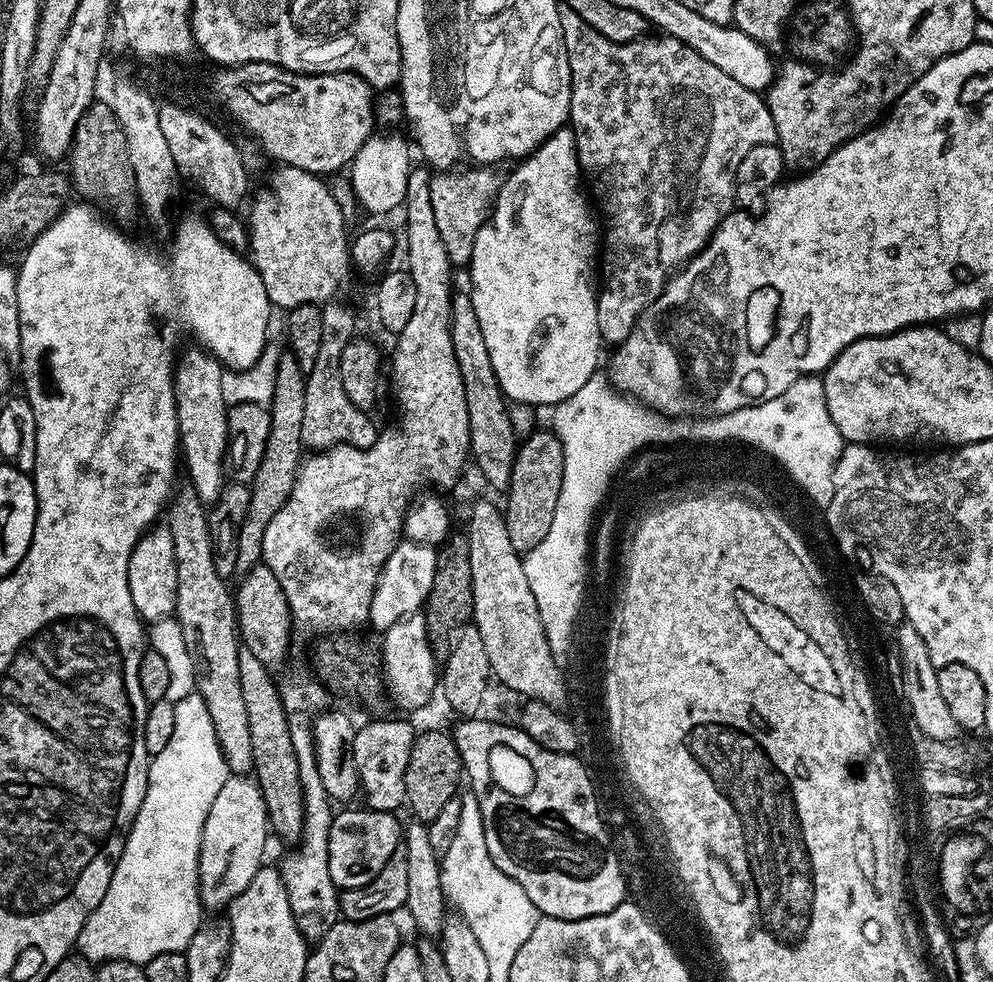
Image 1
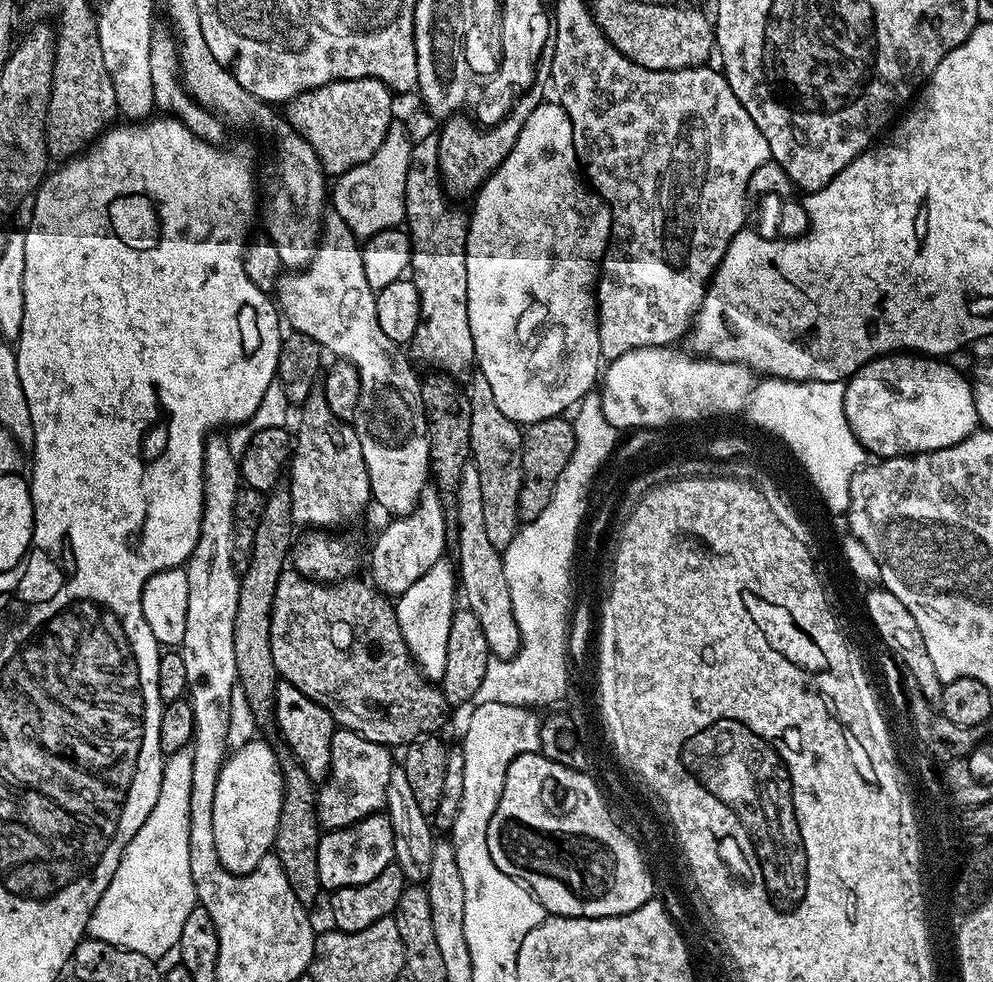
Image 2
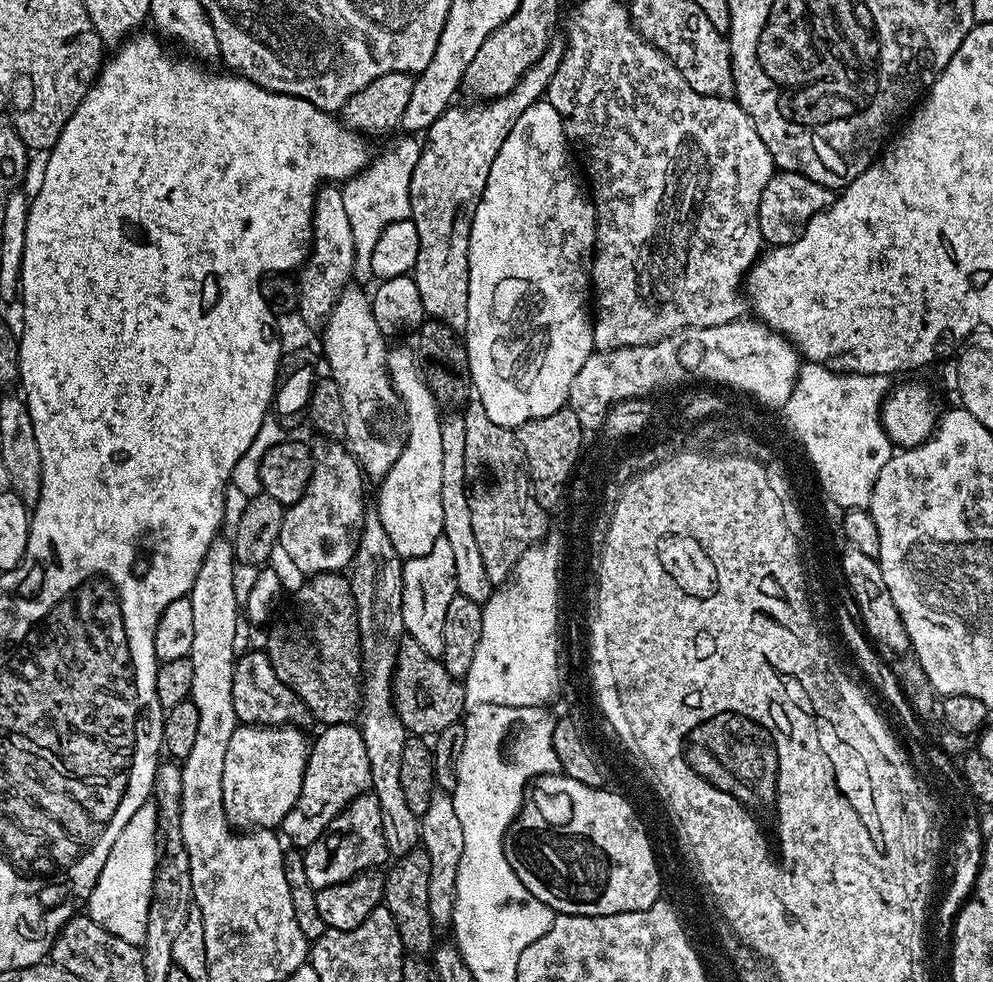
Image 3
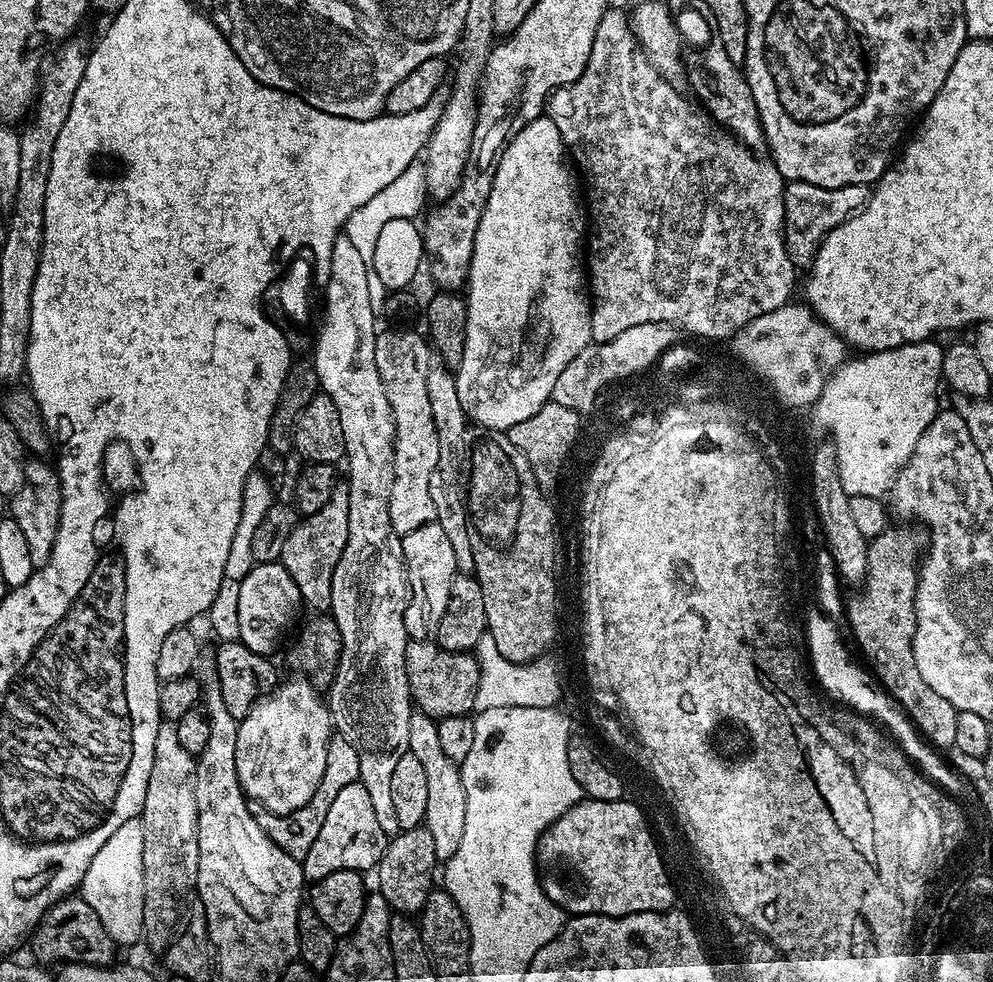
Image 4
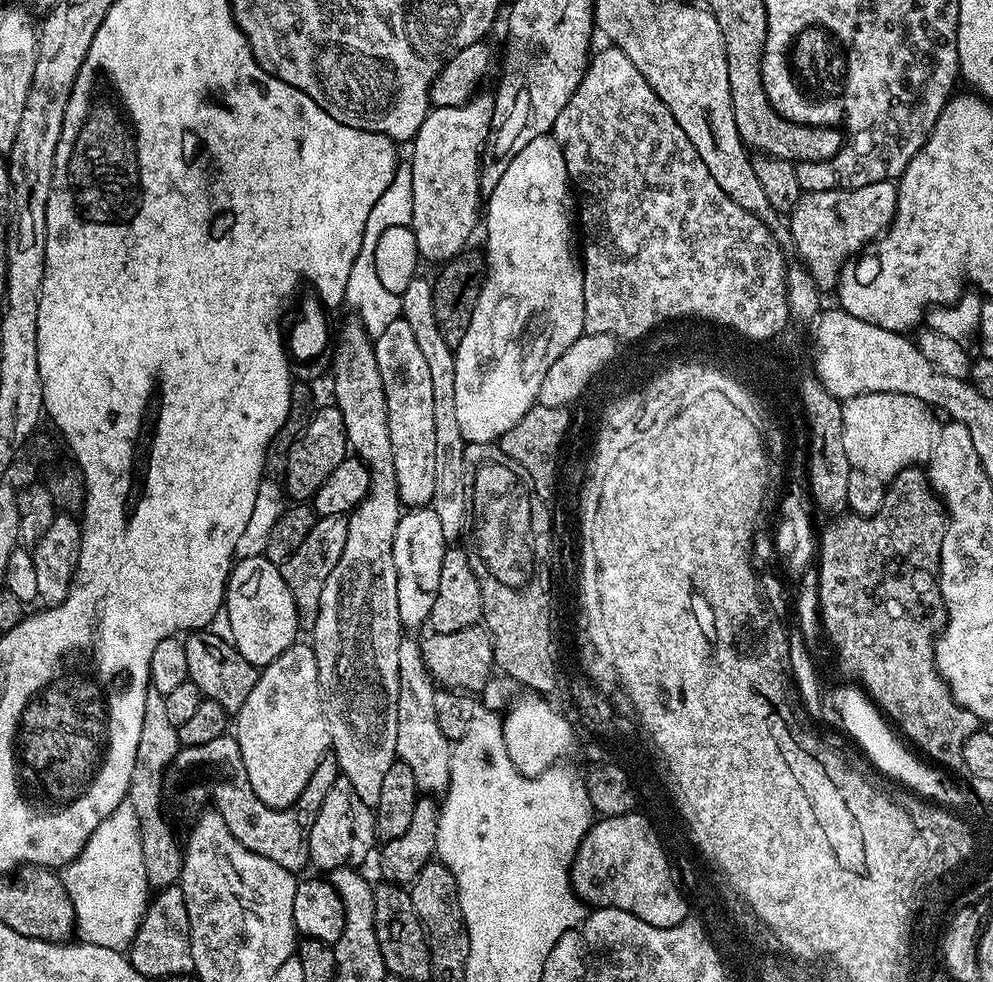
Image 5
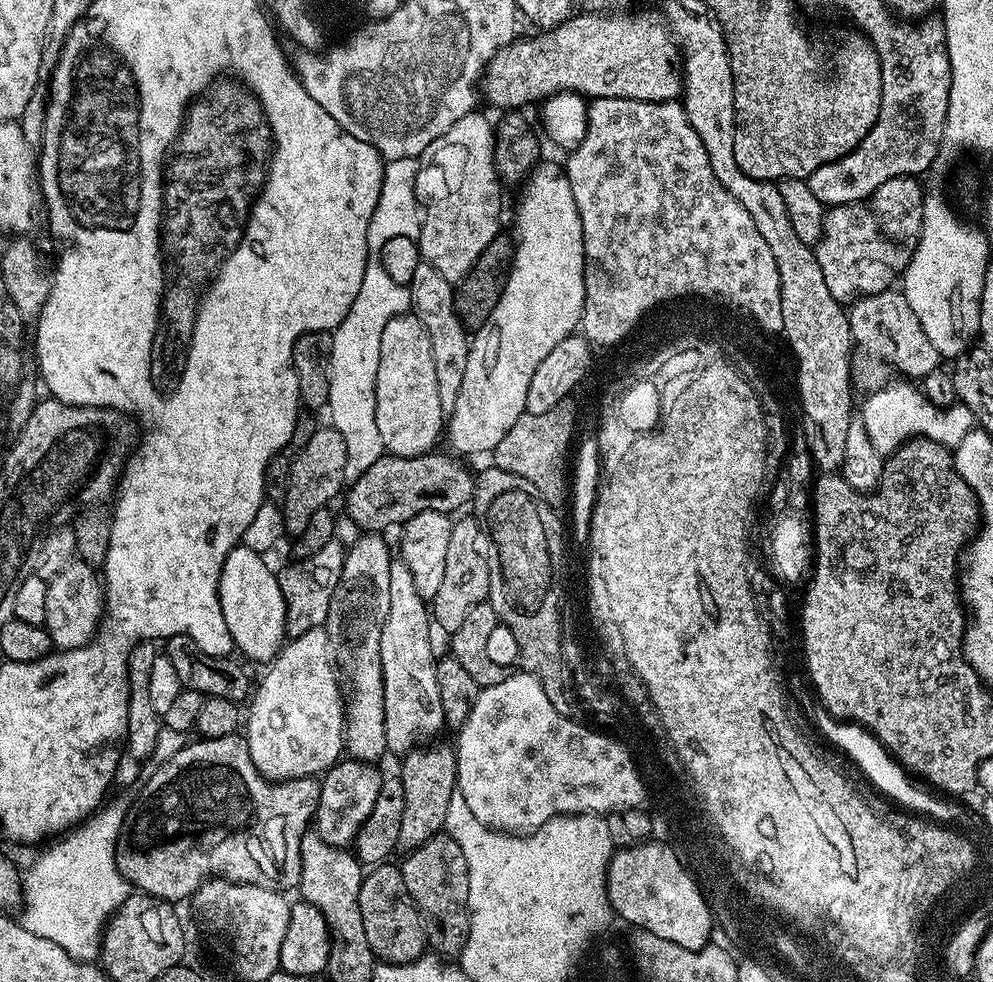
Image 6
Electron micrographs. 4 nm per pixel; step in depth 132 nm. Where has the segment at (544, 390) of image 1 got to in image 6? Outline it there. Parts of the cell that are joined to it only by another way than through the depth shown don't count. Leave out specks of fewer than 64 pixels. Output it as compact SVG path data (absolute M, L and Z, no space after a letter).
M540 162L536 164L535 168L529 172L526 180L523 181L522 189L520 192L520 201L516 204L516 232L514 231L514 251L512 253L512 269L508 272L508 281L503 290L500 291L498 302L494 306L491 316L481 328L475 329L474 335L470 340L470 347L468 350L468 357L466 358L466 374L462 374L462 390L458 390L458 398L456 399L456 408L450 413L450 419L446 424L446 440L452 443L451 451L456 454L464 454L460 452L488 452L491 453L498 446L498 442L502 442L502 438L510 430L510 426L514 426L514 422L518 422L520 416L525 415L526 412L526 390L530 390L530 378L534 378L534 370L538 370L538 366L542 363L542 358L546 358L546 354L550 354L550 350L554 350L554 346L558 346L558 342L562 342L562 338L573 335L580 328L580 319L584 313L584 231L582 230L582 218L578 214L578 206L574 202L574 190L570 190L570 182L568 181L567 171L563 167L560 168L556 164L545 164Z

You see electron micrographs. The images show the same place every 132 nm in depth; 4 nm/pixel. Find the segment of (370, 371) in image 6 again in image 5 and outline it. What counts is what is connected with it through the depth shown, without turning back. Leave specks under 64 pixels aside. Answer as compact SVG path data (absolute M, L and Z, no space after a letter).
M404 162L399 165L386 190L382 190L382 198L374 202L374 210L370 210L370 218L366 218L366 230L362 234L362 246L358 250L358 258L354 258L353 269L345 288L344 300L356 307L359 323L363 325L369 337L375 338L390 326L390 322L401 319L400 297L390 294L378 274L374 271L374 246L378 246L378 238L382 230L390 230L390 226L409 226L414 214L414 186L412 185L412 165Z

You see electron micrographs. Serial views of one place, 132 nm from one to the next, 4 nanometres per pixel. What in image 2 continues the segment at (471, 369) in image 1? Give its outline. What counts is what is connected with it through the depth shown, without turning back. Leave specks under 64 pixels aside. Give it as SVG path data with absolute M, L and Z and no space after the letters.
M473 375L472 388L467 389L470 402L470 446L472 454L471 463L478 470L478 479L482 482L482 514L484 515L486 534L494 546L504 549L514 538L514 534L520 531L522 521L518 510L518 496L522 490L524 475L522 474L522 446L524 445L524 433L521 425L514 423L502 410L498 410L498 402L494 402L494 390L490 390L490 382L482 375Z

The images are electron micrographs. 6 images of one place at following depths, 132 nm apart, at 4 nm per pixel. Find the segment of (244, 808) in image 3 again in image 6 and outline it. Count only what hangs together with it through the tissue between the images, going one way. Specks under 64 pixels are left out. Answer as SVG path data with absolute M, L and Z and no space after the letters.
M311 628L306 634L291 637L267 668L268 673L257 688L255 685L247 705L249 708L246 708L246 739L254 766L273 782L297 780L303 776L319 777L341 759L345 751L344 702L327 632L323 628Z

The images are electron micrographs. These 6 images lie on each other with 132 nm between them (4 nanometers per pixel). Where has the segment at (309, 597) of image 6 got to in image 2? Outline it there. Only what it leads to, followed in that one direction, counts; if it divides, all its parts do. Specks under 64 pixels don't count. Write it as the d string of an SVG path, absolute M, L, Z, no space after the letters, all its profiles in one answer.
M314 390L308 395L308 401L302 405L304 412L304 424L308 429L305 432L295 433L294 436L294 451L290 456L290 472L292 468L292 484L288 488L288 493L292 499L292 522L293 525L300 526L300 524L305 524L303 527L308 530L340 530L343 524L348 524L351 520L356 520L360 516L360 511L363 510L367 504L370 504L372 500L372 491L370 490L370 478L366 474L366 462L360 456L359 451L357 451L358 445L354 435L354 428L351 423L339 420L332 411L328 409L328 404L324 401L324 393L320 390Z

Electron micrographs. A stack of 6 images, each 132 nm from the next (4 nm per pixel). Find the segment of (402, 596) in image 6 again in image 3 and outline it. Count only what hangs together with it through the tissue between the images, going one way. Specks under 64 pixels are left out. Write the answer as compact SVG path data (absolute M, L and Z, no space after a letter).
M435 791L430 798L430 810L420 817L420 844L430 854L430 918L437 929L444 930L452 923L454 898L458 884L458 862L462 862L462 825L454 810L451 795Z

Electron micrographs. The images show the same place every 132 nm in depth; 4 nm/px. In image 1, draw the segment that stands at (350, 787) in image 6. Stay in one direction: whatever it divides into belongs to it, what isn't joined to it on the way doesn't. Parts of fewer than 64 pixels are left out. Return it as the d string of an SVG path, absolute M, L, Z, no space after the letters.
M367 807L352 808L349 812L337 811L328 831L328 861L330 878L337 890L366 886L378 878L378 870L390 862L390 854L402 844L402 824L391 812L373 812Z

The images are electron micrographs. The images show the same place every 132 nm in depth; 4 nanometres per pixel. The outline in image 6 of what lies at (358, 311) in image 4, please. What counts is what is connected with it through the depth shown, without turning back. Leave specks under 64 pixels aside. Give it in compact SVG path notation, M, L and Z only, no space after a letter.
M364 534L347 549L342 578L338 578L338 586L332 592L328 617L325 618L323 627L328 634L328 644L332 648L340 681L340 695L344 702L344 747L351 759L365 762L379 761L379 756L388 752L380 643L384 619L390 610L390 566L394 556L393 553L388 553L388 544L384 538L380 534Z

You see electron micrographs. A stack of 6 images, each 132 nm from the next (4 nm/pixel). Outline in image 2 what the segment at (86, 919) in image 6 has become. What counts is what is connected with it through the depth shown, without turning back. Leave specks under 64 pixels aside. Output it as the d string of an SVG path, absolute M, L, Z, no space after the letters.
M191 751L176 752L165 759L158 802L154 802L154 810L138 834L130 838L106 894L94 906L87 930L91 939L146 954L154 961L179 945L182 926L186 926L190 910L198 906L194 878L190 878L191 781Z

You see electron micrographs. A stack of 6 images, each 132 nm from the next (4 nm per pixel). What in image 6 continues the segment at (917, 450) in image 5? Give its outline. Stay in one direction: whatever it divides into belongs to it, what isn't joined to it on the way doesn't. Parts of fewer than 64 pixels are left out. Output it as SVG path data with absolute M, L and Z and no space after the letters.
M900 382L904 384L889 383L888 387L880 388L877 392L869 392L863 397L864 413L862 419L870 442L874 442L874 450L878 450L882 454L891 454L896 449L901 448L906 441L913 438L923 438L925 440L933 440L945 446L955 446L962 442L966 431L965 425L951 424L948 416L944 412L924 412L924 396L916 388L911 388L911 383Z

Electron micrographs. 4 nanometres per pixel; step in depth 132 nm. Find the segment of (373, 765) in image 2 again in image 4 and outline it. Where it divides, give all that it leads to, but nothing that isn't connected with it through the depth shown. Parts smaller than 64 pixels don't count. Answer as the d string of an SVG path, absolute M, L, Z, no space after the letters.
M339 734L333 735L331 742L326 746L326 770L322 770L322 782L318 782L318 790L314 790L310 802L306 802L306 806L298 806L298 810L285 816L275 816L273 812L267 812L261 804L253 803L250 808L252 817L283 852L290 854L290 858L303 862L310 846L314 846L314 838L318 838L318 830L322 830L322 821L326 818L334 797L345 786L355 784L359 779L357 751L354 746L350 746L350 742L346 742L346 738Z

